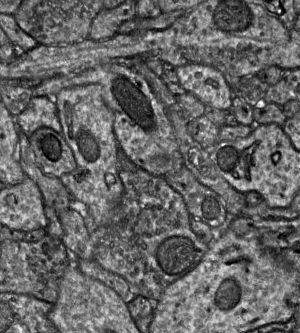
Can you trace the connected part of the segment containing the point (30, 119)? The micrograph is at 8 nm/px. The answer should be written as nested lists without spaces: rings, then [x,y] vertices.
[[[34,95],[27,108],[16,120],[27,136],[31,136],[39,128],[51,128],[62,134],[58,111],[53,98]]]

